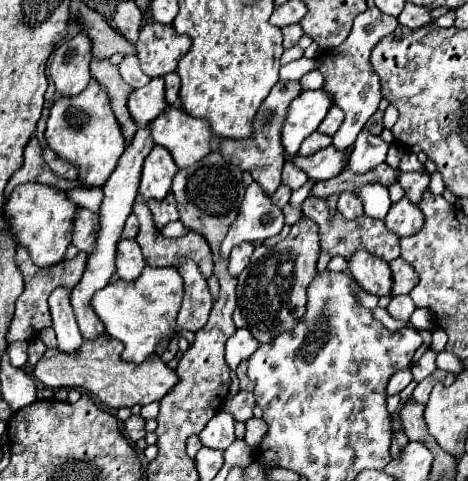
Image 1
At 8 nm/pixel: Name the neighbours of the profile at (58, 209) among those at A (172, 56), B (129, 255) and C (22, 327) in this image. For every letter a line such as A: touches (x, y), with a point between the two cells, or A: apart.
A: apart
B: apart
C: touches (32, 258)

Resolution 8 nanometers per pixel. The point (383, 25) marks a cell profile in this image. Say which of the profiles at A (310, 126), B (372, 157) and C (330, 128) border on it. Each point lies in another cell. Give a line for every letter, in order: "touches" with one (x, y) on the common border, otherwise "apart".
A: touches (329, 94)
B: touches (356, 135)
C: touches (342, 120)

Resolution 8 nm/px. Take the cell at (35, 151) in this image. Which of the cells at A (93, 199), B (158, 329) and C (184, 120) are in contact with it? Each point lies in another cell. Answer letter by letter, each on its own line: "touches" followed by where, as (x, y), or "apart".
A: touches (74, 188)
B: apart
C: apart

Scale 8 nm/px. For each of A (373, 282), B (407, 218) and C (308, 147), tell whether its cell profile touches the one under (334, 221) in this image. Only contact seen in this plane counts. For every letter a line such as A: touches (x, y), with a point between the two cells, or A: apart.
A: touches (370, 253)
B: touches (389, 229)
C: apart

